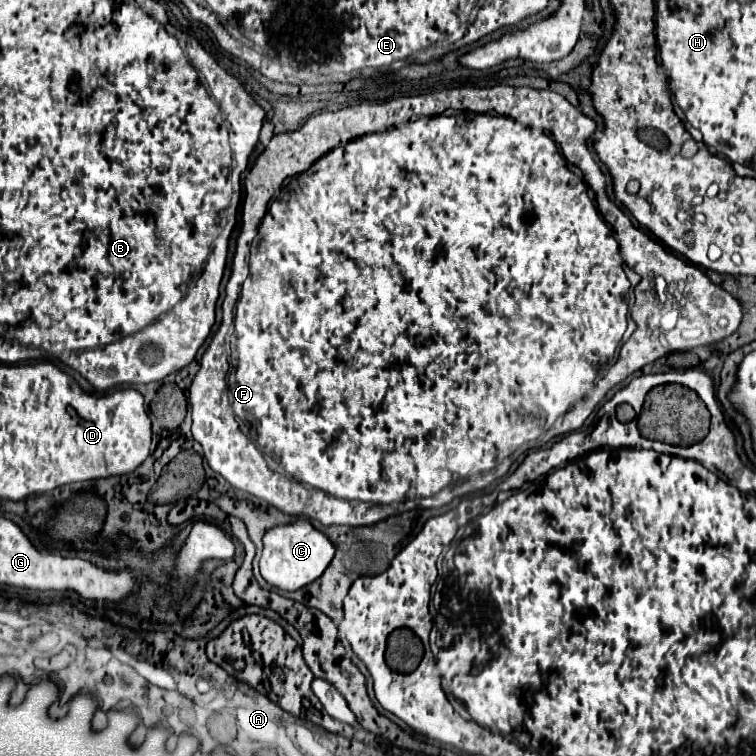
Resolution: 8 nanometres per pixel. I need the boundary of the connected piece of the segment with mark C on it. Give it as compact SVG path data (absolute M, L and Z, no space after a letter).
M298 519L290 525L274 527L264 535L260 573L270 585L282 591L298 591L300 587L318 579L328 567L328 563L332 561L332 557L334 557L334 545L320 531L316 531L308 521Z

